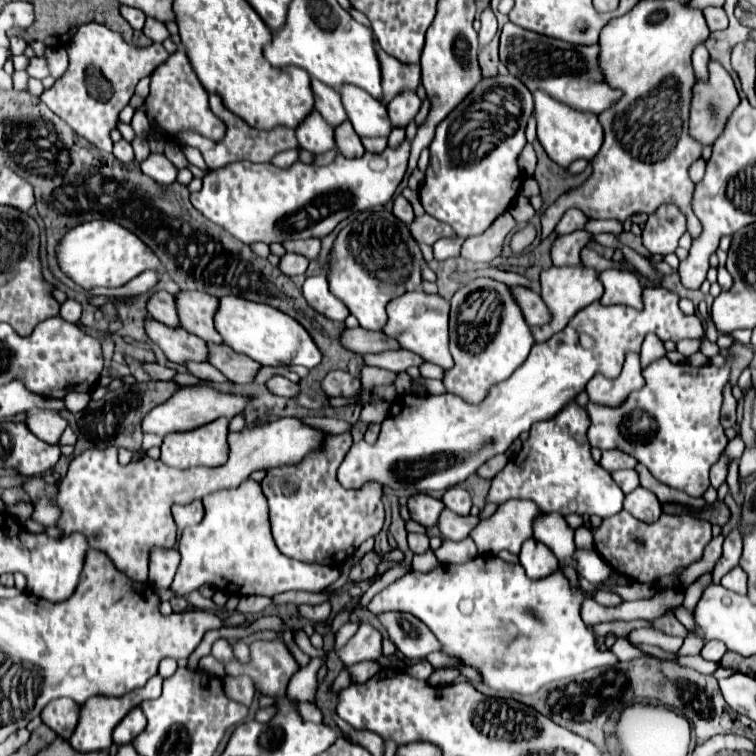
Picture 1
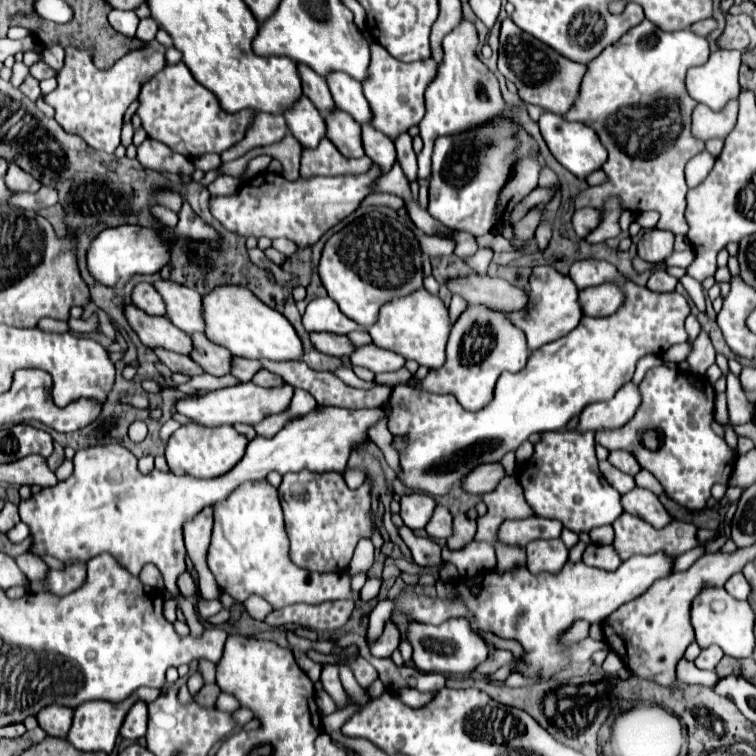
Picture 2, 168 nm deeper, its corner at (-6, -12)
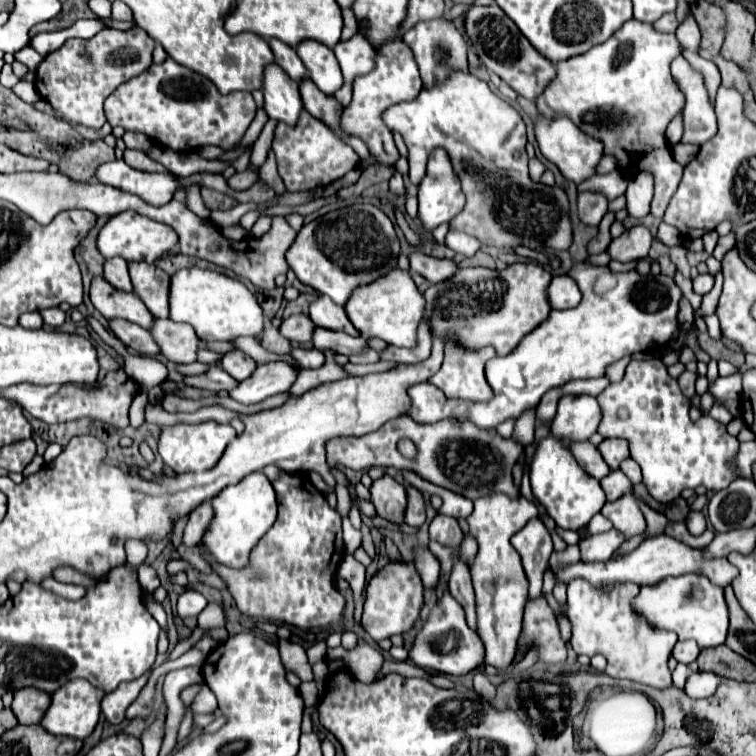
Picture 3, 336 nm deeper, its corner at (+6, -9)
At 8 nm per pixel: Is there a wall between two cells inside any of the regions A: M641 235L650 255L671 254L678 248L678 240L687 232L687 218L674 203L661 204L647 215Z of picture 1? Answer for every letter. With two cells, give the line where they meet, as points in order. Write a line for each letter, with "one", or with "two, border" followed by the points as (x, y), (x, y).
A: one

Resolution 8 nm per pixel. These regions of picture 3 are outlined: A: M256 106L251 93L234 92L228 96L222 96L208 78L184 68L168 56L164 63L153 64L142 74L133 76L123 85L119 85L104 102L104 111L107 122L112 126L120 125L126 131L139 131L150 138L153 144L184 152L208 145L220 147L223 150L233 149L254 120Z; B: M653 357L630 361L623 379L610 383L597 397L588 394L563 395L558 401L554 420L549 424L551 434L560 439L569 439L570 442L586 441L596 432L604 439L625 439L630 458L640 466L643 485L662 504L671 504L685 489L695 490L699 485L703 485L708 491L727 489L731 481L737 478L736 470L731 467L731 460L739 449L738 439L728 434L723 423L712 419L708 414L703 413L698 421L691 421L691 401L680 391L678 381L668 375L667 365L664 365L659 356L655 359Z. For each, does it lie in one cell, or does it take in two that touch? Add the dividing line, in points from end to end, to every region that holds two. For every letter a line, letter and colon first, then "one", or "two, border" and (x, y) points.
A: one
B: two, border (597, 397), (596, 399), (602, 409), (602, 416), (597, 431)

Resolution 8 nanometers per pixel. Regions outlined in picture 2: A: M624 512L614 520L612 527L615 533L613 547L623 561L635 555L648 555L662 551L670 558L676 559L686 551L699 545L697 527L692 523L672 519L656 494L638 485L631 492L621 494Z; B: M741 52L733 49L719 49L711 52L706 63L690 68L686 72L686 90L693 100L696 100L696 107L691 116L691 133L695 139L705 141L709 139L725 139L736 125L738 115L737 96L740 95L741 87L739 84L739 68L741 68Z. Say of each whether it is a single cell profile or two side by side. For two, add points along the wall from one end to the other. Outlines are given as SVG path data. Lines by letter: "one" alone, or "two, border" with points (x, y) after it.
A: two, border (624, 511), (641, 517), (657, 528), (668, 524), (672, 519)
B: two, border (736, 99), (730, 100), (720, 111), (714, 111), (703, 103), (697, 103)

